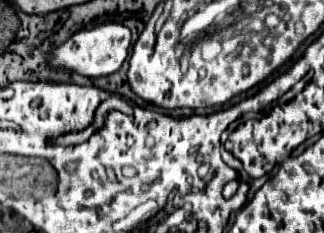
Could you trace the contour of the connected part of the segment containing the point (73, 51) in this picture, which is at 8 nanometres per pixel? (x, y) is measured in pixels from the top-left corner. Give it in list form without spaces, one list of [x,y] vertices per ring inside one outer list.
[[[106,22],[92,30],[82,30],[74,34],[72,38],[68,38],[60,45],[60,50],[56,50],[50,56],[50,64],[56,66],[58,70],[74,70],[89,78],[108,76],[108,74],[114,74],[122,66],[122,62],[128,56],[128,48],[130,48],[130,30],[124,24]]]

